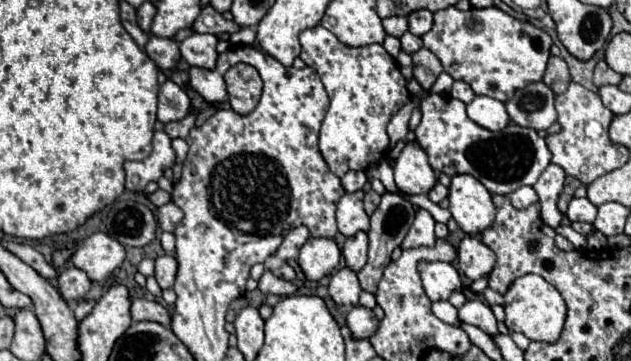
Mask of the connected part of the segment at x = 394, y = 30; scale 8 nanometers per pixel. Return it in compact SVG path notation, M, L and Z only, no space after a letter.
M389 17L389 19L383 19L383 27L393 37L401 37L409 29L405 17Z

